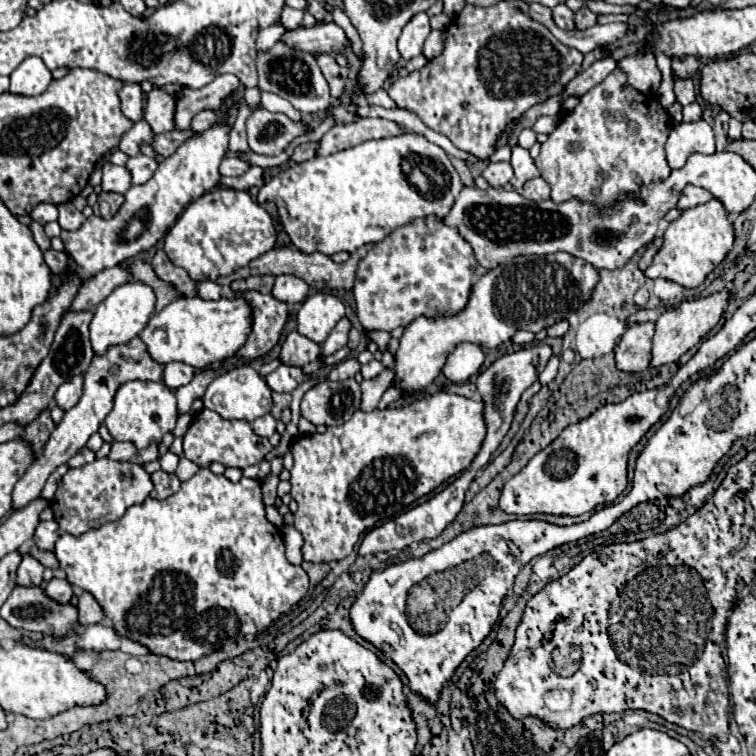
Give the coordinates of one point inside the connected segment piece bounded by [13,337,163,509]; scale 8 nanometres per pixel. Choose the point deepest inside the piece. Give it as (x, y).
(121, 363)

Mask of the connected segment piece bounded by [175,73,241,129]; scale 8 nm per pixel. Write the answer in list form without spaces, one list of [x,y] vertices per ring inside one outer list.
[[[219,75],[215,81],[205,85],[203,89],[181,89],[177,97],[177,113],[175,127],[189,129],[191,117],[203,109],[219,109],[223,101],[239,89],[241,81],[235,75]]]

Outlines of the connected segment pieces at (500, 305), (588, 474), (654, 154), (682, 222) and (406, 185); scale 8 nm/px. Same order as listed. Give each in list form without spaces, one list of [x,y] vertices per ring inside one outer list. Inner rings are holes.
[[[563,251],[549,253],[549,255],[515,257],[513,261],[505,263],[505,267],[495,267],[495,269],[487,271],[471,287],[471,297],[467,301],[467,309],[463,309],[455,315],[443,315],[443,317],[417,317],[413,323],[407,325],[407,329],[401,337],[401,345],[395,353],[395,367],[393,367],[395,385],[399,385],[405,393],[425,391],[425,387],[429,383],[433,383],[435,377],[441,373],[447,355],[461,341],[471,341],[475,345],[493,349],[493,347],[499,347],[501,343],[509,341],[515,335],[515,331],[521,329],[521,323],[523,323],[523,329],[531,331],[531,333],[549,329],[553,323],[567,319],[569,313],[579,309],[581,303],[585,303],[591,297],[597,281],[599,281],[599,271],[593,265],[589,265],[587,261],[583,261],[579,257],[563,253]]]
[[[657,389],[633,393],[625,401],[603,405],[591,417],[563,429],[563,433],[551,445],[539,451],[515,477],[511,477],[505,483],[501,491],[501,499],[499,499],[499,509],[513,515],[535,515],[535,513],[583,515],[583,513],[593,511],[597,505],[607,505],[615,501],[627,487],[627,459],[629,459],[631,449],[667,411],[665,405],[657,403],[655,393]]]
[[[615,69],[603,83],[589,89],[581,97],[581,103],[549,133],[535,165],[549,183],[555,203],[577,197],[581,201],[609,205],[621,191],[639,191],[639,187],[661,181],[671,173],[665,161],[669,129],[671,117],[659,97],[639,93],[627,83],[627,75]]]
[[[711,199],[709,203],[685,209],[679,219],[669,223],[663,235],[663,247],[655,255],[651,267],[647,267],[645,275],[649,279],[663,277],[683,287],[697,287],[727,257],[731,247],[733,247],[733,225],[727,219],[723,203],[719,199]]]
[[[407,131],[395,137],[371,139],[329,157],[313,157],[307,163],[295,165],[273,177],[271,183],[263,185],[259,191],[259,201],[277,203],[283,227],[297,249],[303,253],[319,251],[333,255],[339,251],[355,253],[367,243],[379,243],[393,229],[409,225],[419,217],[435,215],[443,219],[451,211],[451,205],[455,203],[455,197],[461,193],[461,189],[463,183],[447,153],[439,145],[429,143],[423,135]]]

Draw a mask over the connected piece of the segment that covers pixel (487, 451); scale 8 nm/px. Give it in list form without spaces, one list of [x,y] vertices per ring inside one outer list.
[[[529,347],[529,349],[521,349],[515,351],[511,355],[503,355],[501,359],[497,359],[489,369],[485,369],[479,377],[477,377],[477,391],[481,393],[481,399],[485,403],[485,423],[487,423],[487,437],[481,445],[479,455],[475,457],[475,461],[479,461],[479,465],[471,467],[471,481],[473,475],[479,467],[483,467],[485,463],[489,463],[493,451],[499,447],[499,443],[503,441],[505,433],[509,431],[509,425],[513,421],[513,413],[515,413],[515,405],[521,399],[521,393],[537,381],[537,361],[539,361],[539,353],[537,347]]]

